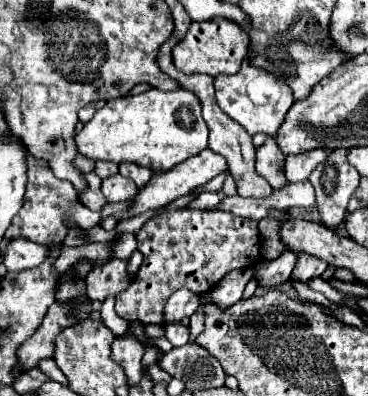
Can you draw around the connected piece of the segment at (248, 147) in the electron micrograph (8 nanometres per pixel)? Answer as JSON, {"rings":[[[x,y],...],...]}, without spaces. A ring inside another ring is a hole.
{"rings":[[[172,32],[172,36],[164,42],[164,46],[160,46],[160,52],[158,52],[158,66],[164,74],[168,74],[172,80],[178,82],[180,88],[184,90],[190,90],[194,92],[200,102],[202,102],[202,116],[204,116],[204,122],[210,130],[210,136],[208,136],[208,148],[222,154],[226,160],[228,160],[228,170],[236,182],[236,188],[238,188],[238,194],[240,196],[246,196],[246,198],[268,198],[272,194],[272,186],[268,186],[268,182],[264,178],[260,178],[260,174],[256,174],[254,170],[254,144],[252,144],[252,138],[248,136],[248,132],[244,128],[240,128],[240,124],[232,122],[232,118],[228,118],[220,106],[216,106],[216,96],[214,96],[214,78],[212,76],[204,76],[204,74],[184,74],[180,70],[176,70],[176,66],[172,64],[172,48],[180,42],[180,38]]]}

